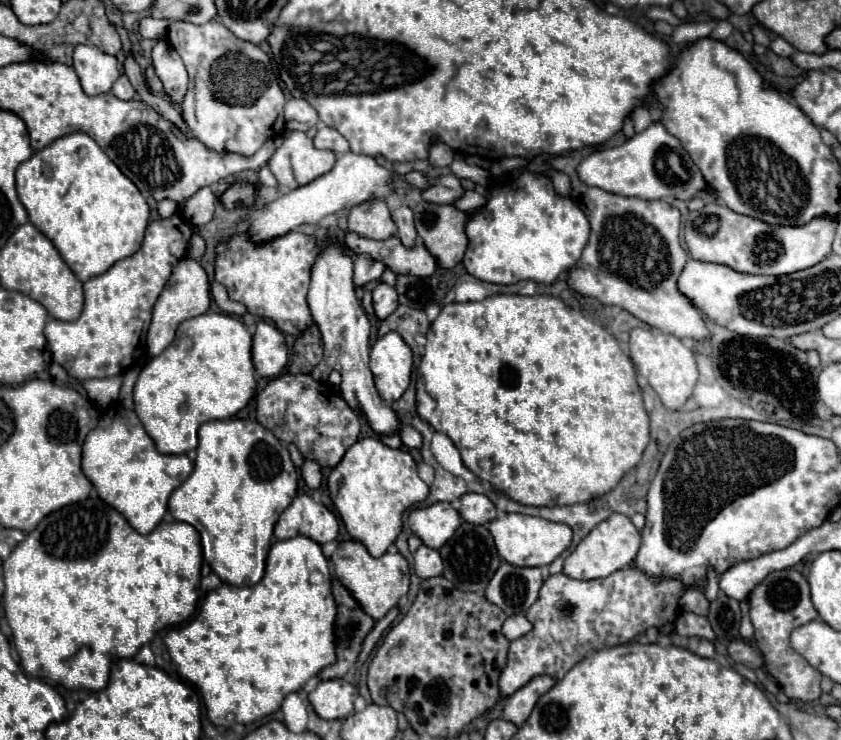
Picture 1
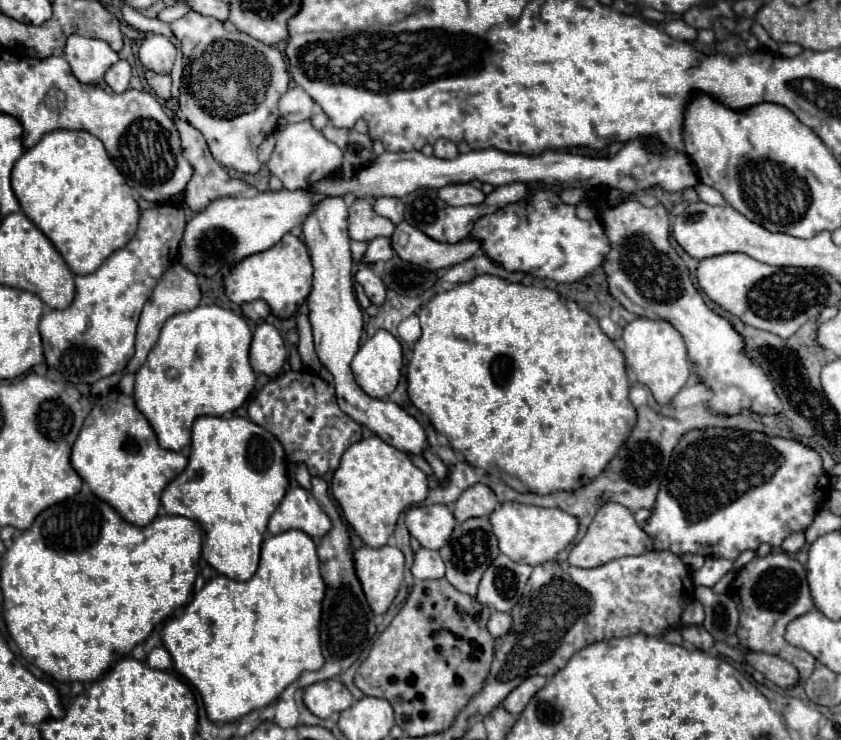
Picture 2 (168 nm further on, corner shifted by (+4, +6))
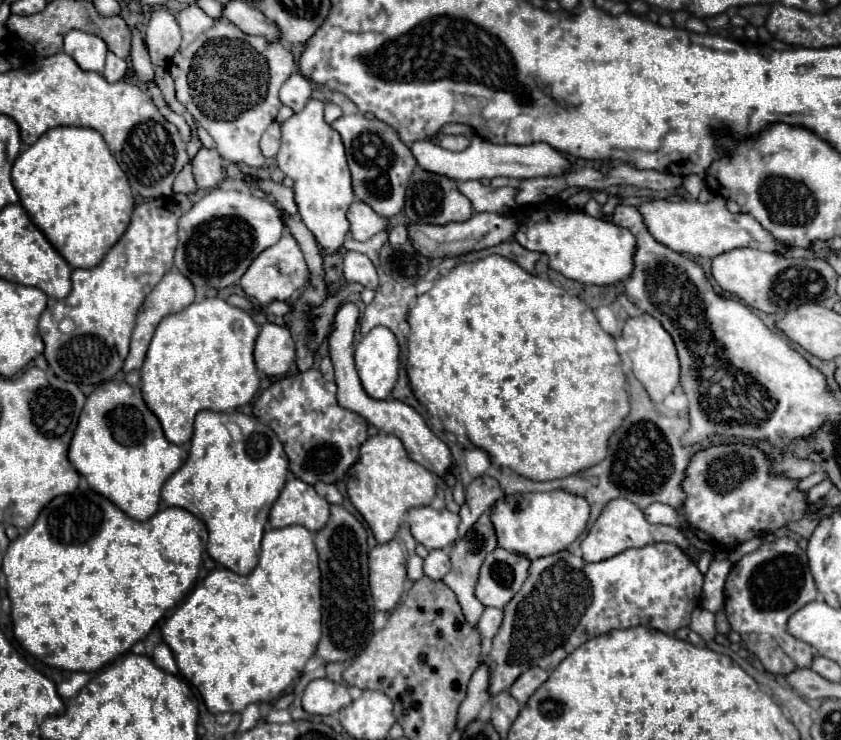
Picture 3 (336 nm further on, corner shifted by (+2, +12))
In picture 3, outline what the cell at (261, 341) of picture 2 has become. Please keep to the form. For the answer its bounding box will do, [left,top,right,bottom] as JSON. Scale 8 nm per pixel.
[254,322,296,378]

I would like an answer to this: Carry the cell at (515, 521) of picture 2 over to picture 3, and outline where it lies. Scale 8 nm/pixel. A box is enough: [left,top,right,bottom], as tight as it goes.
[492,490,590,560]

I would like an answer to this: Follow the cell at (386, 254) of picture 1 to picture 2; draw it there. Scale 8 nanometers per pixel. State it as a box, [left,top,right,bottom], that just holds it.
[392,222,478,270]

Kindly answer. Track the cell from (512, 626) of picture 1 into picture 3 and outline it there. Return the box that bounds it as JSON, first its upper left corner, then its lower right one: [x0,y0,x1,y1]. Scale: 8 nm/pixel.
[478,608,504,644]

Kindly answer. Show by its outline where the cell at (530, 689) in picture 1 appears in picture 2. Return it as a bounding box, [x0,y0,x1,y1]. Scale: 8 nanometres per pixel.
[502,676,546,716]

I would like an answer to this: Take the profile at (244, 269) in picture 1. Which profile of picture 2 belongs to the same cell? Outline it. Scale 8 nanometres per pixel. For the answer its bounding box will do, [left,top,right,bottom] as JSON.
[222,234,312,320]

